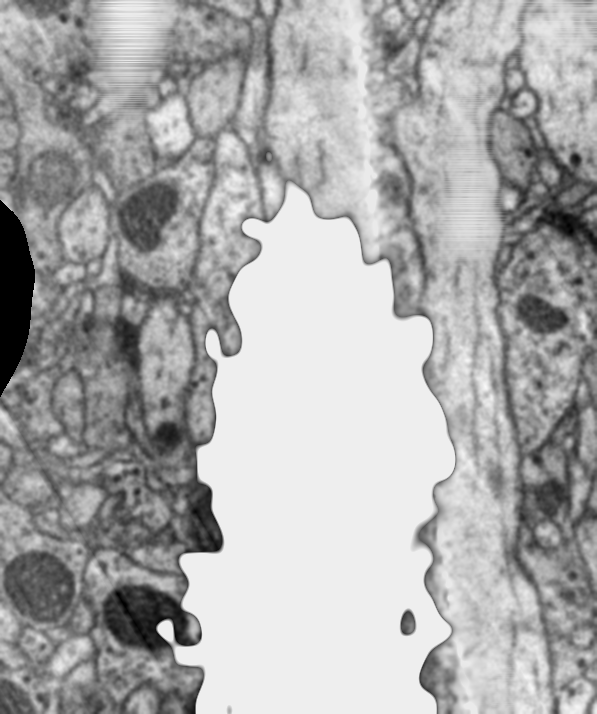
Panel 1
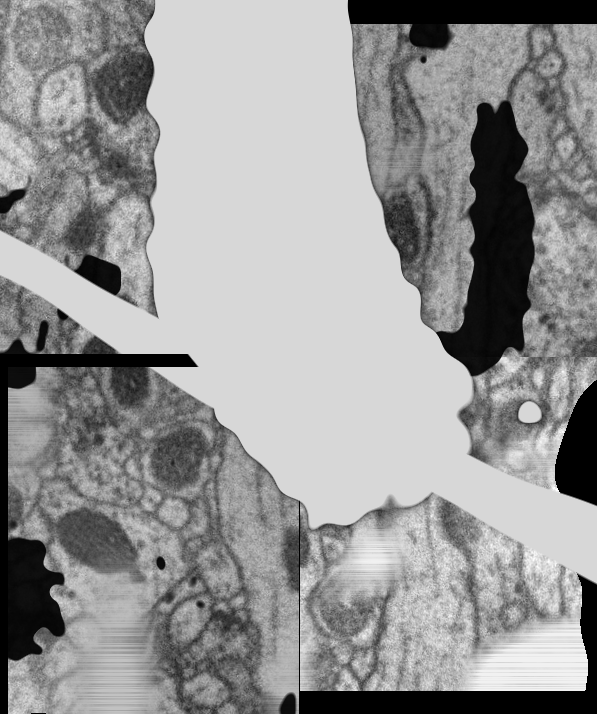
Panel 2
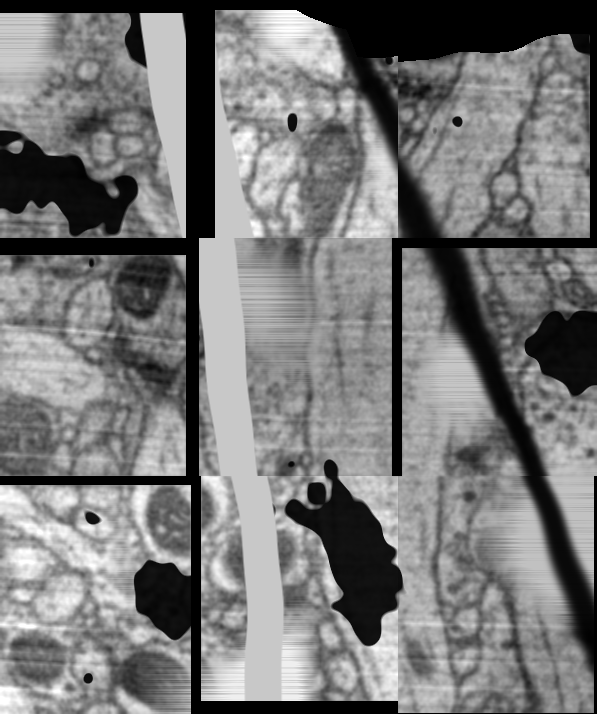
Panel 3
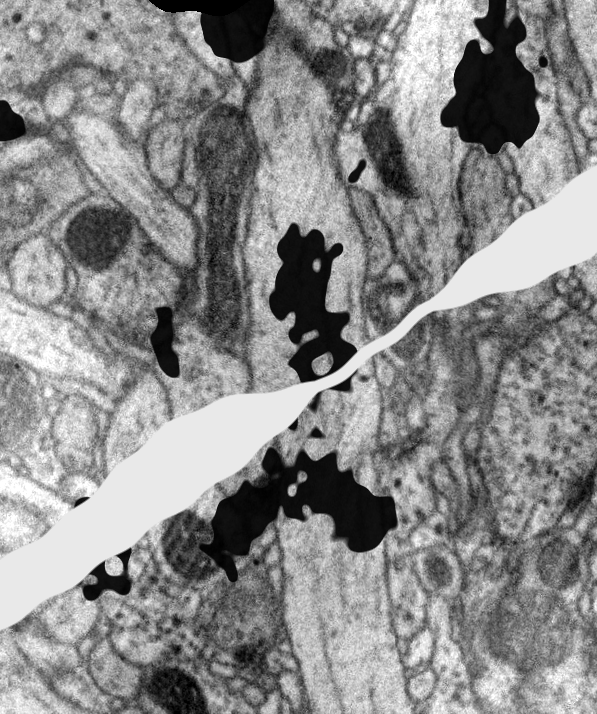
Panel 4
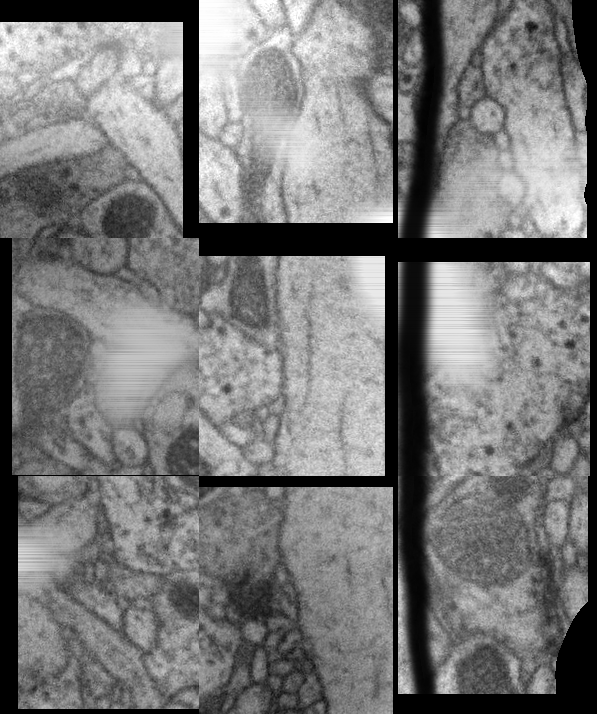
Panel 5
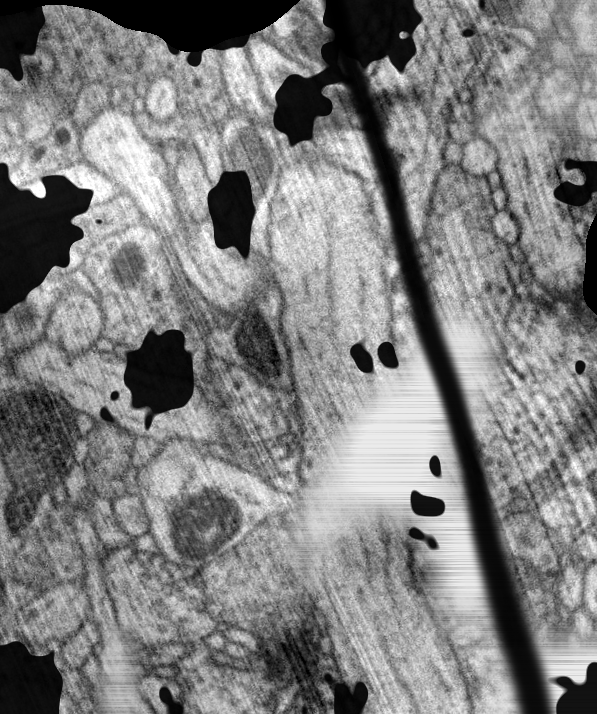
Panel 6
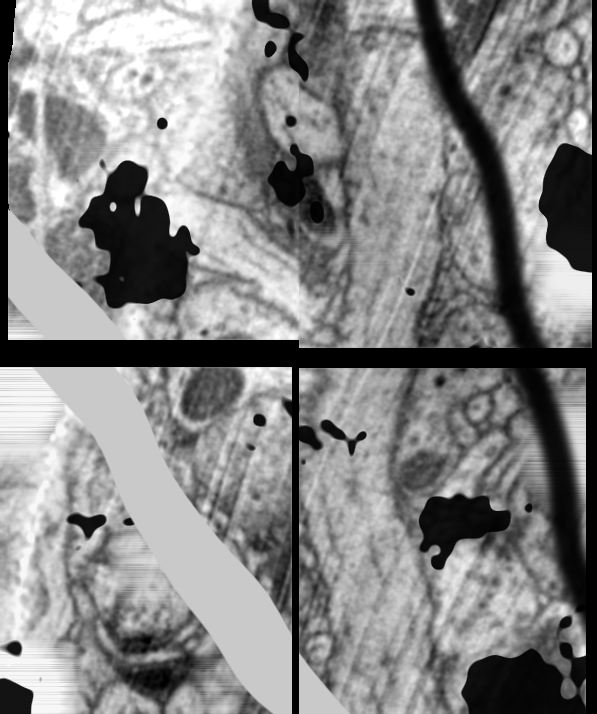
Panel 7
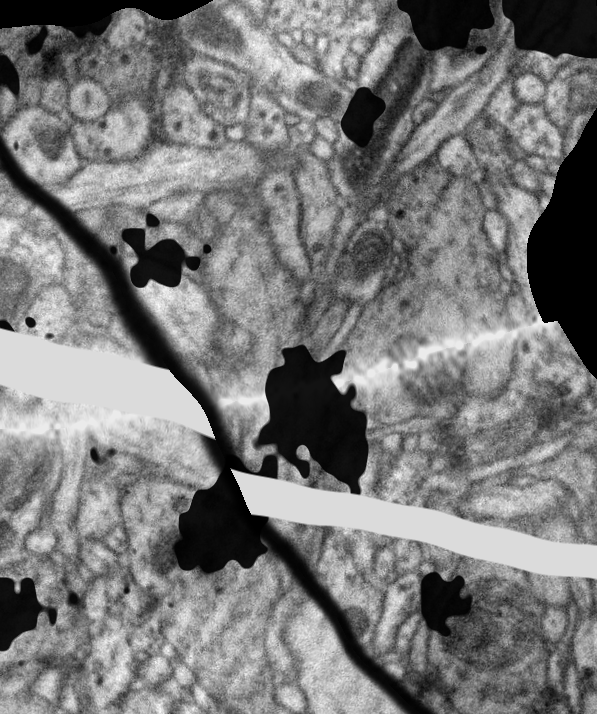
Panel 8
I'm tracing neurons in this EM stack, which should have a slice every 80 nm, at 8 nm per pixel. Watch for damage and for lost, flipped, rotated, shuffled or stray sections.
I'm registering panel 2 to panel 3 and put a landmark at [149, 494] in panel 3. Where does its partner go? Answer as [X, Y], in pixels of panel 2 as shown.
[83, 344]

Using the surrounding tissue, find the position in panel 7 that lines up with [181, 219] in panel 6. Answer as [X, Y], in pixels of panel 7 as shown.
[256, 52]

